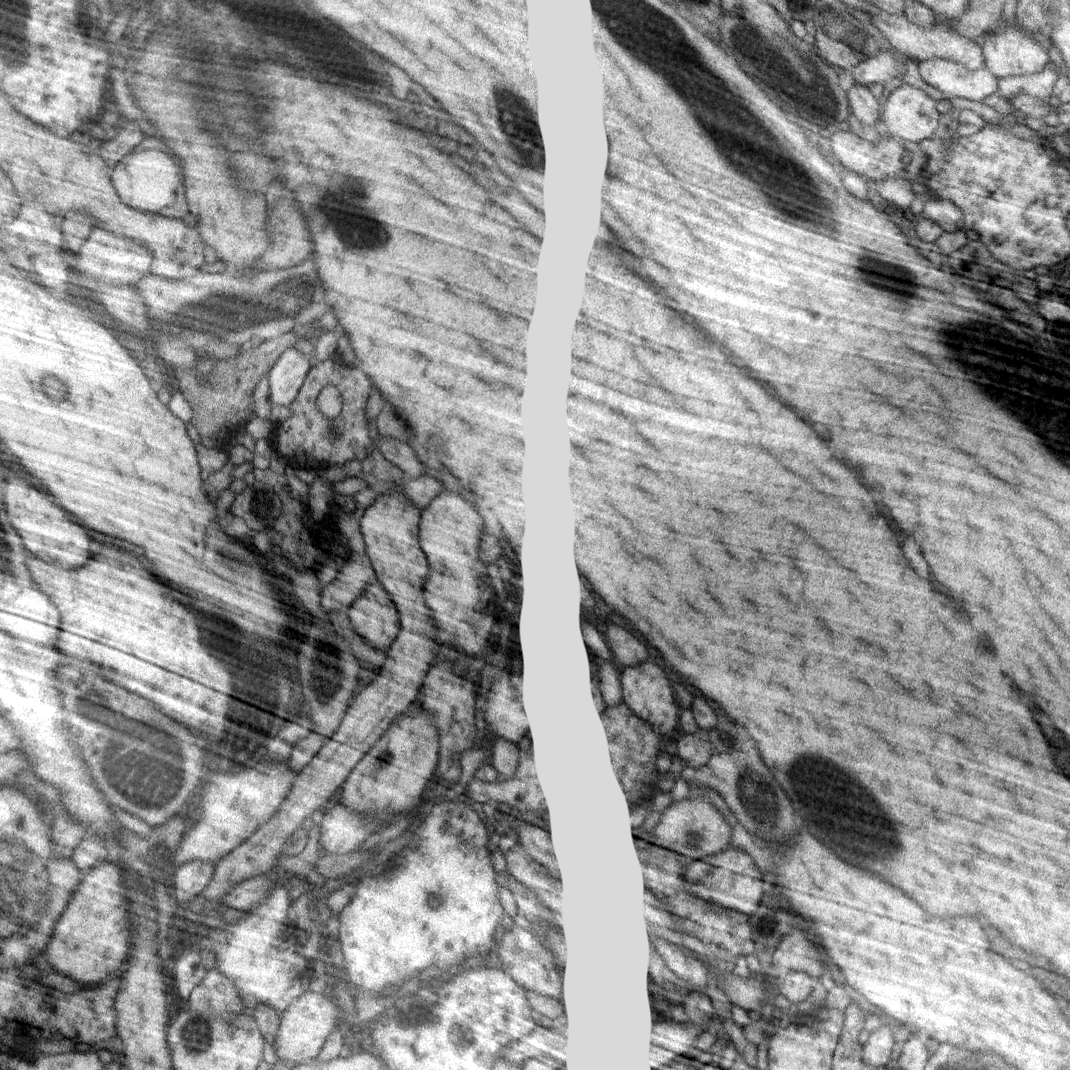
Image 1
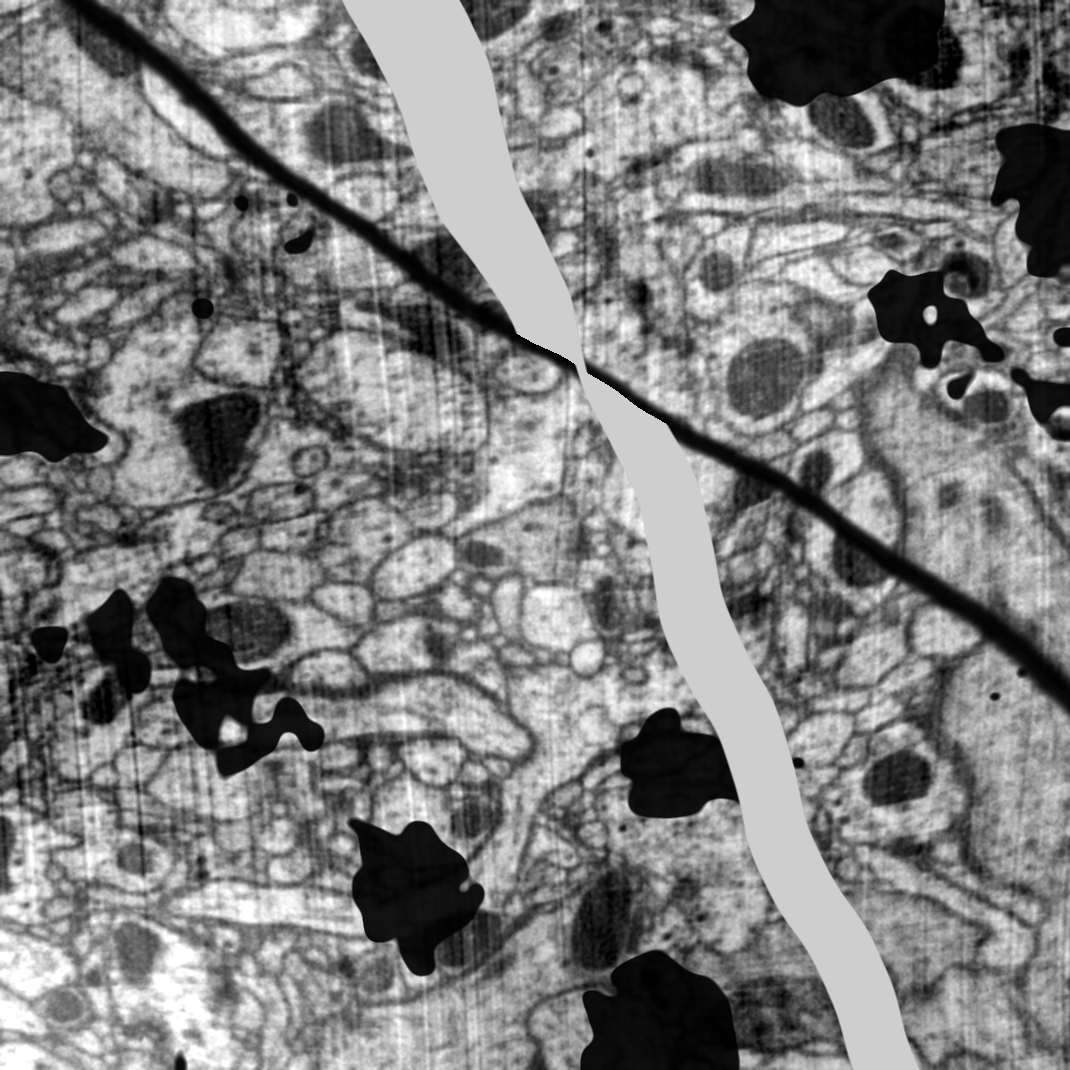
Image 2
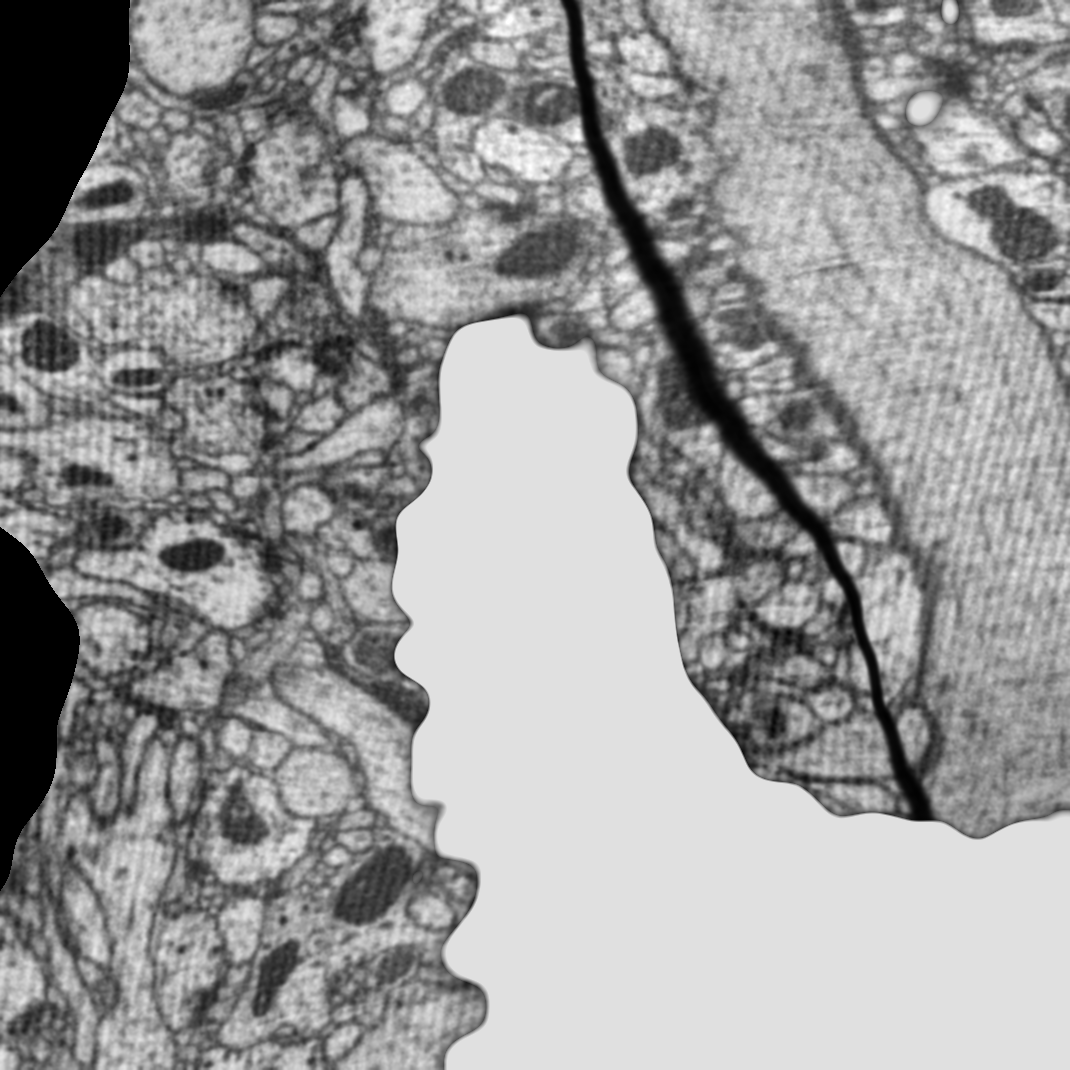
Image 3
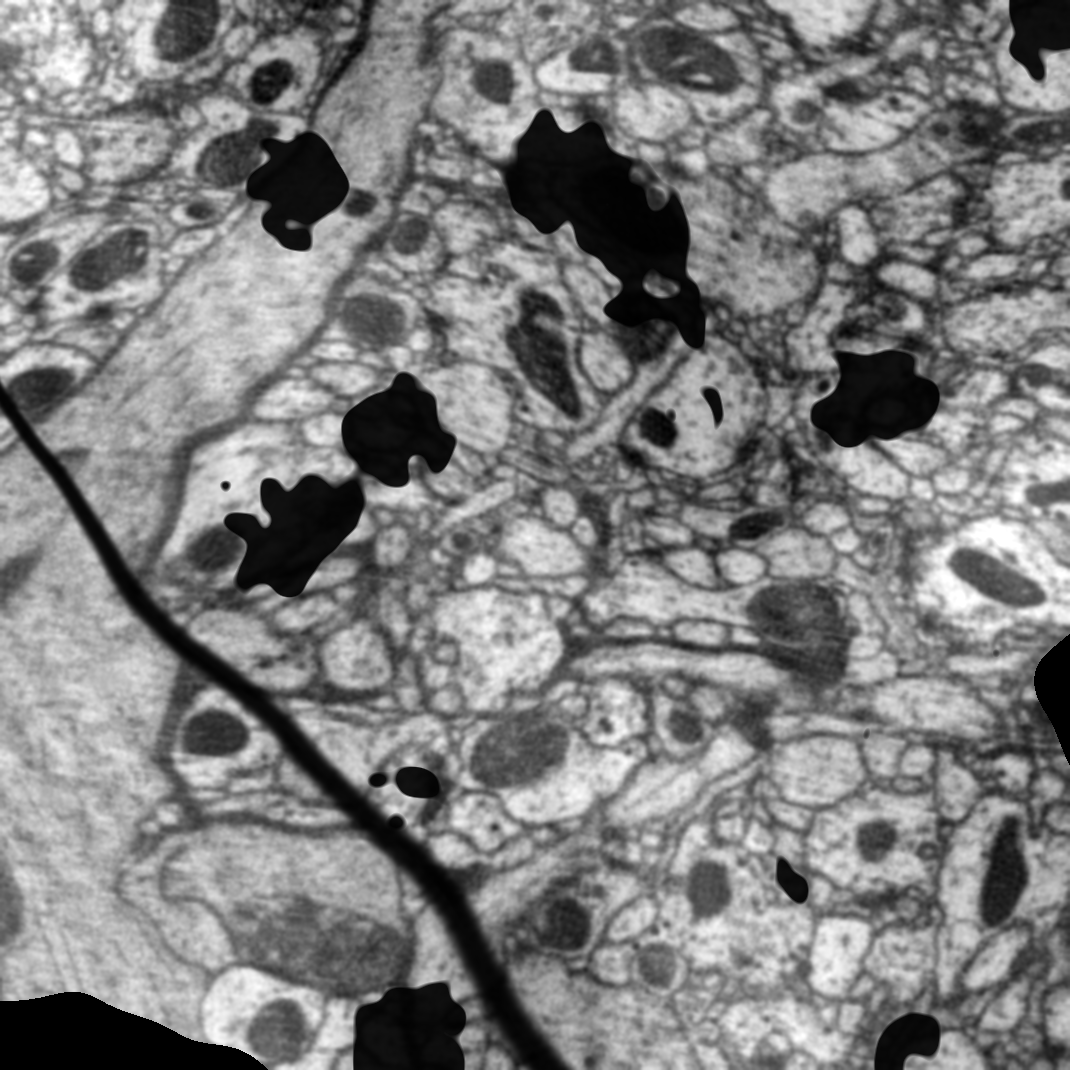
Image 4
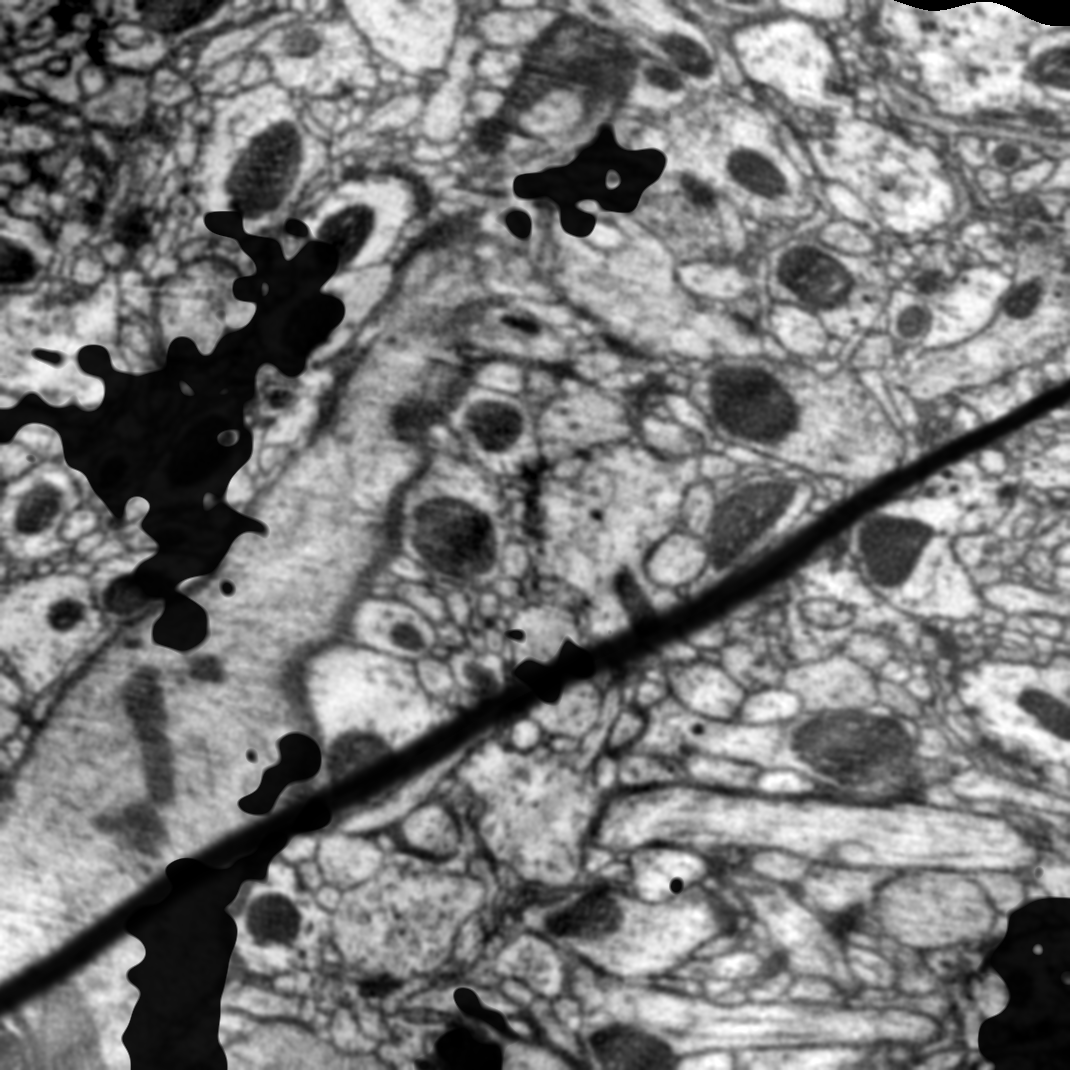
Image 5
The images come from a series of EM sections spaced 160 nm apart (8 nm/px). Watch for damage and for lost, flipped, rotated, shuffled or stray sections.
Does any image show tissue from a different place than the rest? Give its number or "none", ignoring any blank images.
1

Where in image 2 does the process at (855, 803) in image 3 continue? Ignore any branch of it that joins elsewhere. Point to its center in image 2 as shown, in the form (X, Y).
(821, 738)

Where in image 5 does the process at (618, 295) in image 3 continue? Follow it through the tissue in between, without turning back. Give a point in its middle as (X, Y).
(683, 411)

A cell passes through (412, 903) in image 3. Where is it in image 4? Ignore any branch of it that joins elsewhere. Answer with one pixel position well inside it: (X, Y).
(637, 917)

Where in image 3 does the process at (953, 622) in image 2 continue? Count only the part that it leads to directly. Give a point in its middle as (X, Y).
(909, 733)

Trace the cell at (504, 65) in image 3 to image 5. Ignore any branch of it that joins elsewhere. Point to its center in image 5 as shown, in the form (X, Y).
(847, 237)

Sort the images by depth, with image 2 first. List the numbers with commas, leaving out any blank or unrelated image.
2, 5, 4, 3

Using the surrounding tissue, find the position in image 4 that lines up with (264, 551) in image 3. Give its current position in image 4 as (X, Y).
(922, 545)

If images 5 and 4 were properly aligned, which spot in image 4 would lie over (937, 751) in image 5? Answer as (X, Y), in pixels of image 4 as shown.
(867, 616)

